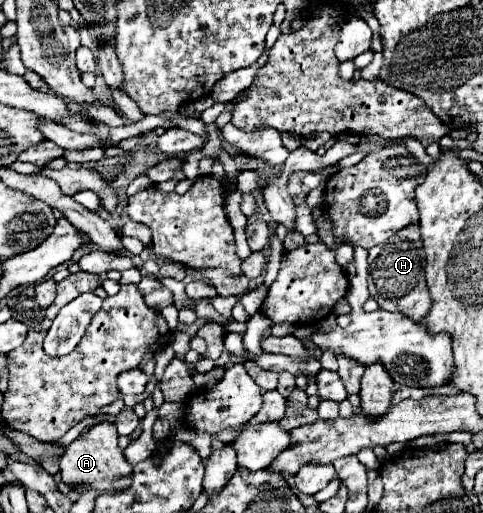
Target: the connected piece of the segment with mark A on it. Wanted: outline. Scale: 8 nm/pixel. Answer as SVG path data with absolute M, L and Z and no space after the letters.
M101 422L99 426L91 426L77 440L67 444L63 456L59 458L63 482L67 482L67 484L93 484L97 488L97 492L103 492L109 488L129 486L129 482L113 484L117 478L131 474L131 466L125 462L125 456L117 444L117 438L119 438L117 428L111 422Z

